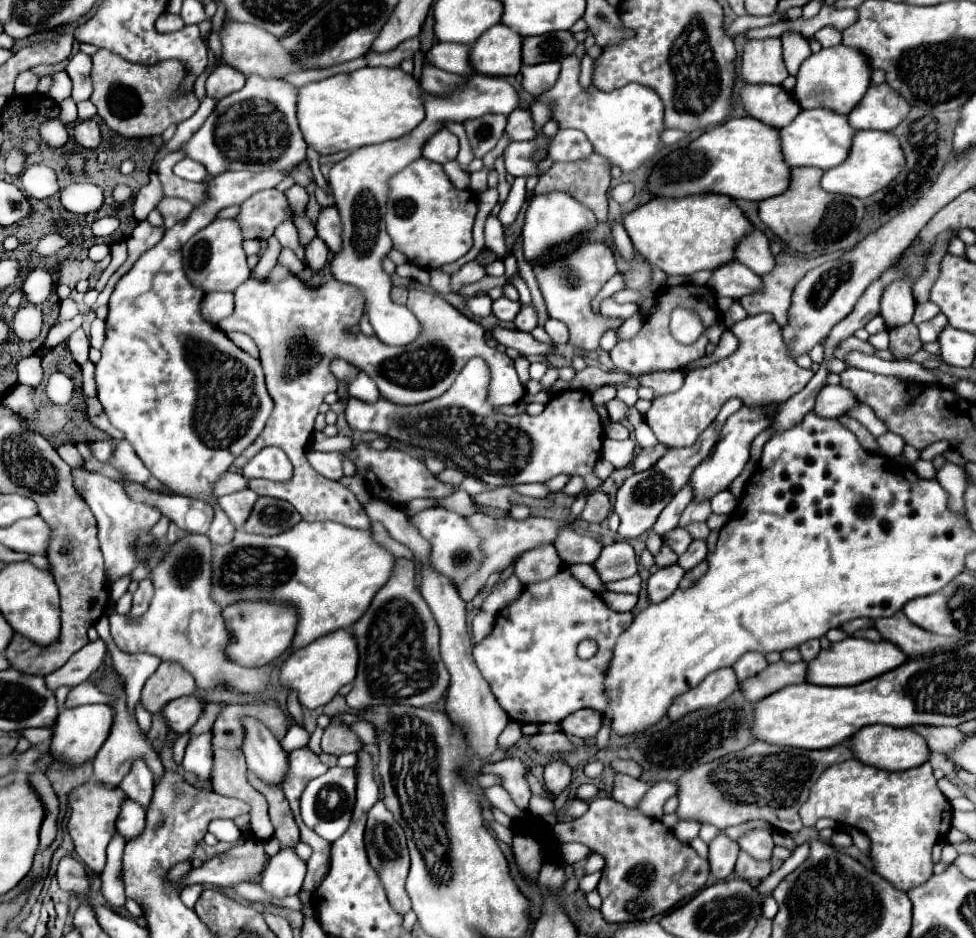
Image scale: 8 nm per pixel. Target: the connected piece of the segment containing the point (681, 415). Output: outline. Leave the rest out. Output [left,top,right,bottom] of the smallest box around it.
[646,313,812,447]

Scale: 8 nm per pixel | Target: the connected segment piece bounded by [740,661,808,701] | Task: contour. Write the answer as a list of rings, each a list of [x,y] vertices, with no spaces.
[[[778,661],[778,663],[768,665],[756,677],[744,681],[740,685],[740,689],[742,689],[742,693],[748,701],[760,701],[760,699],[784,689],[786,685],[804,683],[806,681],[806,671],[808,671],[806,661],[798,661],[798,663]]]

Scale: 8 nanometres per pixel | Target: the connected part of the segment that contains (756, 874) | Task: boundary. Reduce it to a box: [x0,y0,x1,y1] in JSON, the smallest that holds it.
[736,851,770,883]

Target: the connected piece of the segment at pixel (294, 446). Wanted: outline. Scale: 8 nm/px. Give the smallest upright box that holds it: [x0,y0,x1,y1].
[218,265,526,529]

